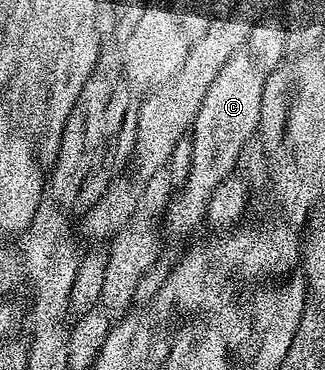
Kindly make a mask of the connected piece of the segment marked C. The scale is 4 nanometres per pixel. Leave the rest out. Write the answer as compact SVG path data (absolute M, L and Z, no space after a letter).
M242 50L231 54L227 58L223 70L219 70L215 82L211 82L211 90L207 90L207 98L203 98L203 106L199 106L199 114L195 118L191 129L191 139L193 142L193 169L187 178L187 182L176 189L177 200L169 204L169 209L165 212L165 224L177 236L185 236L188 232L193 232L197 227L205 224L205 211L207 202L211 198L211 190L223 182L223 178L234 175L239 158L239 150L248 140L257 136L259 126L259 106L263 102L263 86L265 85L266 73L261 71L261 67L249 57L248 51Z

